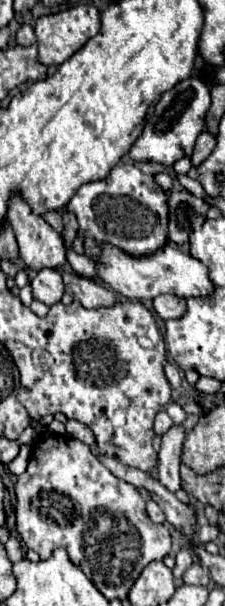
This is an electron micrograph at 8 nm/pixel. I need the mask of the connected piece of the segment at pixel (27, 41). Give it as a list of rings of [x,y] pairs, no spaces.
[[[23,24],[19,30],[17,30],[17,44],[21,46],[31,46],[35,42],[35,32],[29,24]]]

